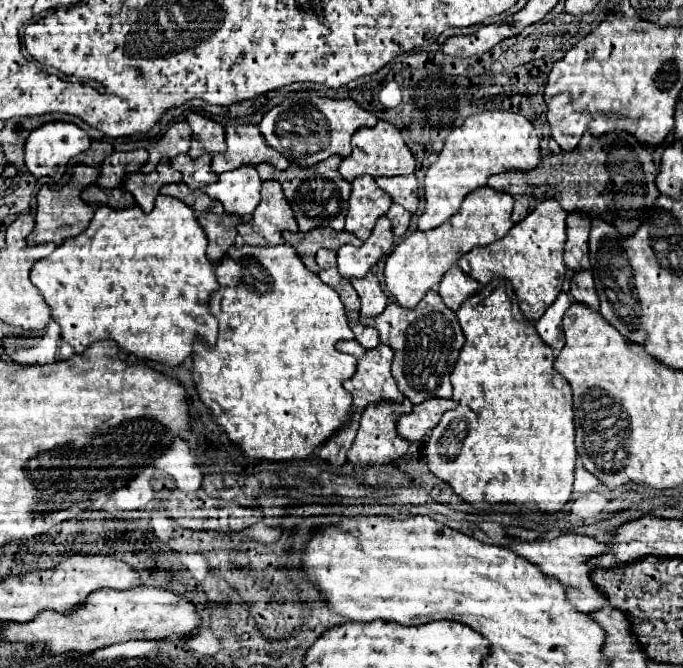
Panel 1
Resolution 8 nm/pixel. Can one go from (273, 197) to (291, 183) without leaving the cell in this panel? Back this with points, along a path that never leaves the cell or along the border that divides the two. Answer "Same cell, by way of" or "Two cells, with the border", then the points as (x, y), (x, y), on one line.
Two cells, with the border (262, 181), (277, 181), (281, 185), (283, 194), (293, 209), (300, 232)

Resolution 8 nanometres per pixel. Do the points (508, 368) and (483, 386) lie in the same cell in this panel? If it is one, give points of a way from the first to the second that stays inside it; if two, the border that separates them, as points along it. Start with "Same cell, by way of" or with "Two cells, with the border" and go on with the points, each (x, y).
Same cell, by way of (496, 381)

